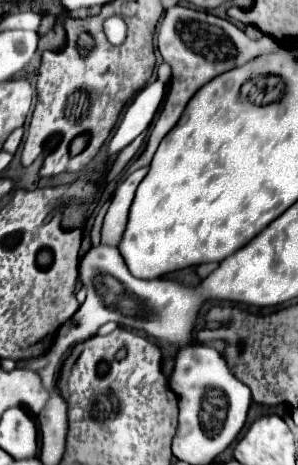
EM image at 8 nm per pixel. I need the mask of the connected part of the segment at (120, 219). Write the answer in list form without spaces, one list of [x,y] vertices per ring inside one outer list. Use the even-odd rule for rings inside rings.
[[[147,167],[137,169],[117,187],[117,191],[111,199],[111,205],[107,209],[107,215],[103,219],[103,227],[101,227],[101,243],[103,245],[111,245],[111,247],[119,245],[125,225],[127,225],[127,215],[129,215],[131,201],[135,197],[135,189],[141,183],[141,179],[147,175],[147,171],[149,171]]]

